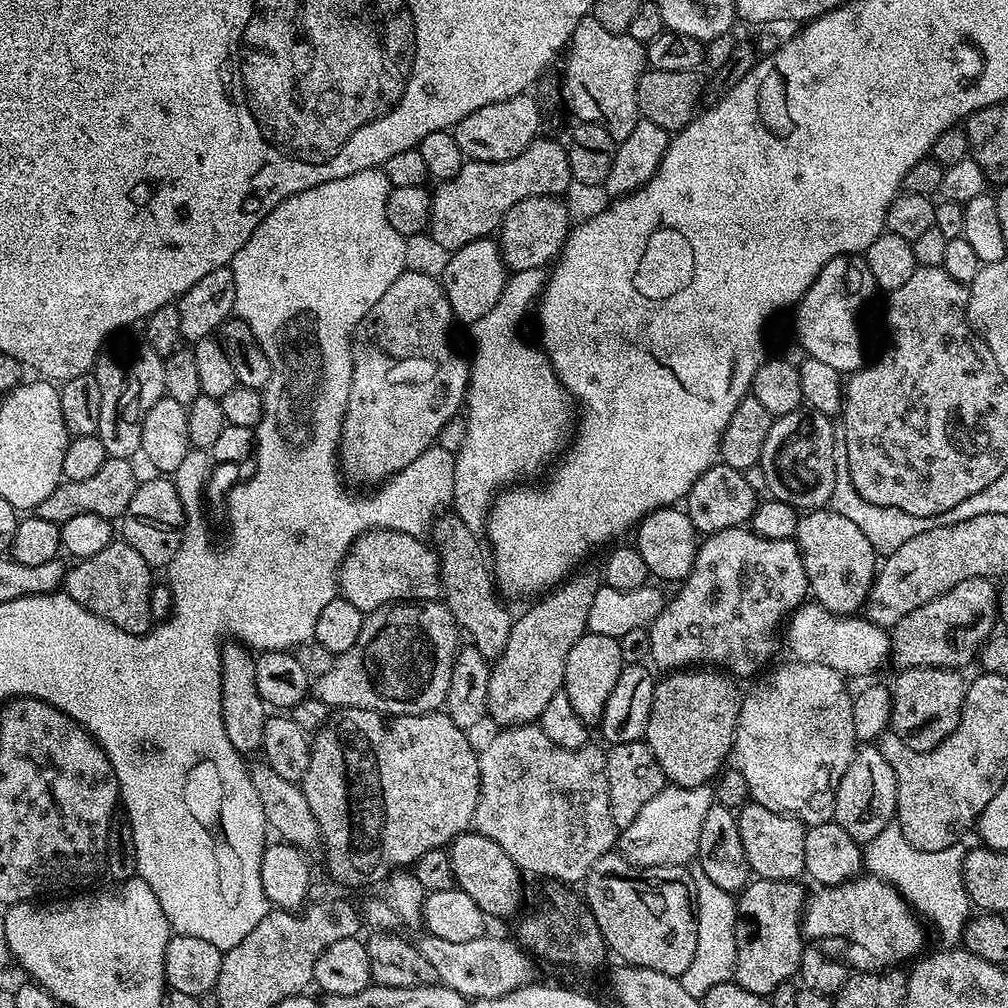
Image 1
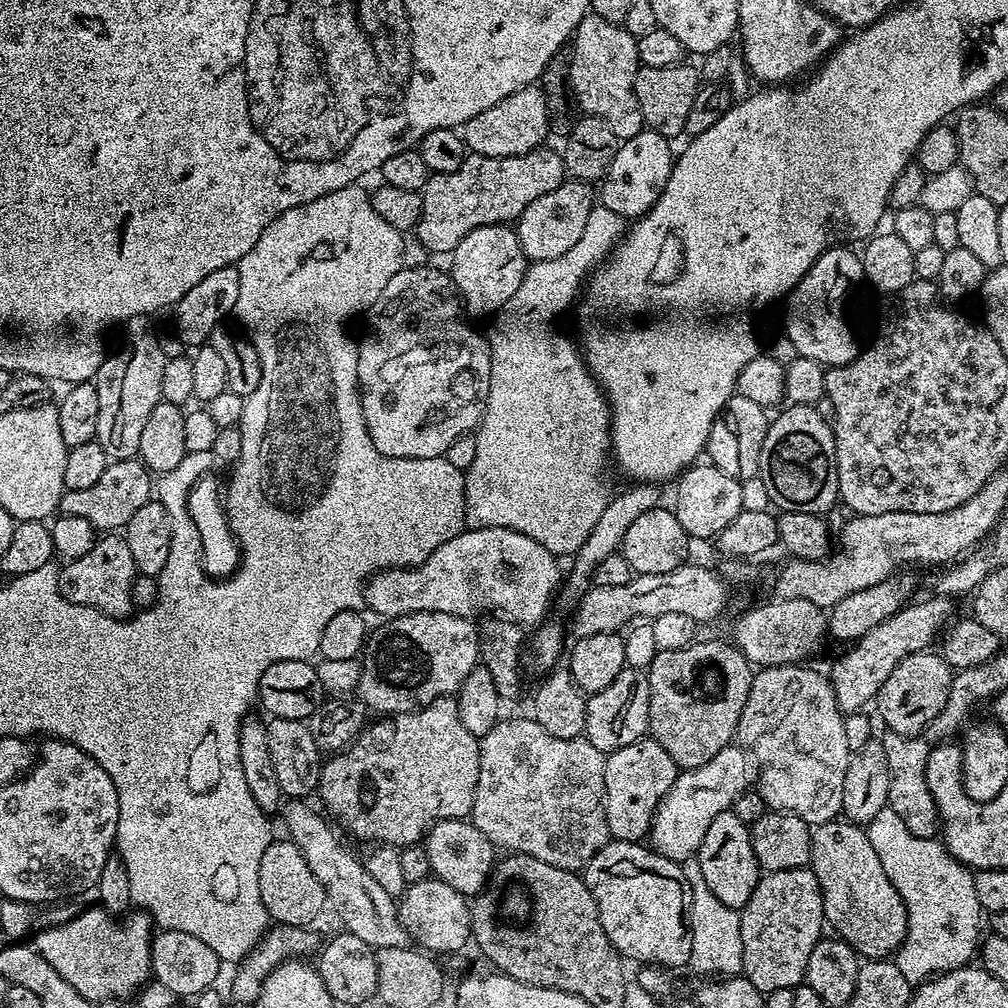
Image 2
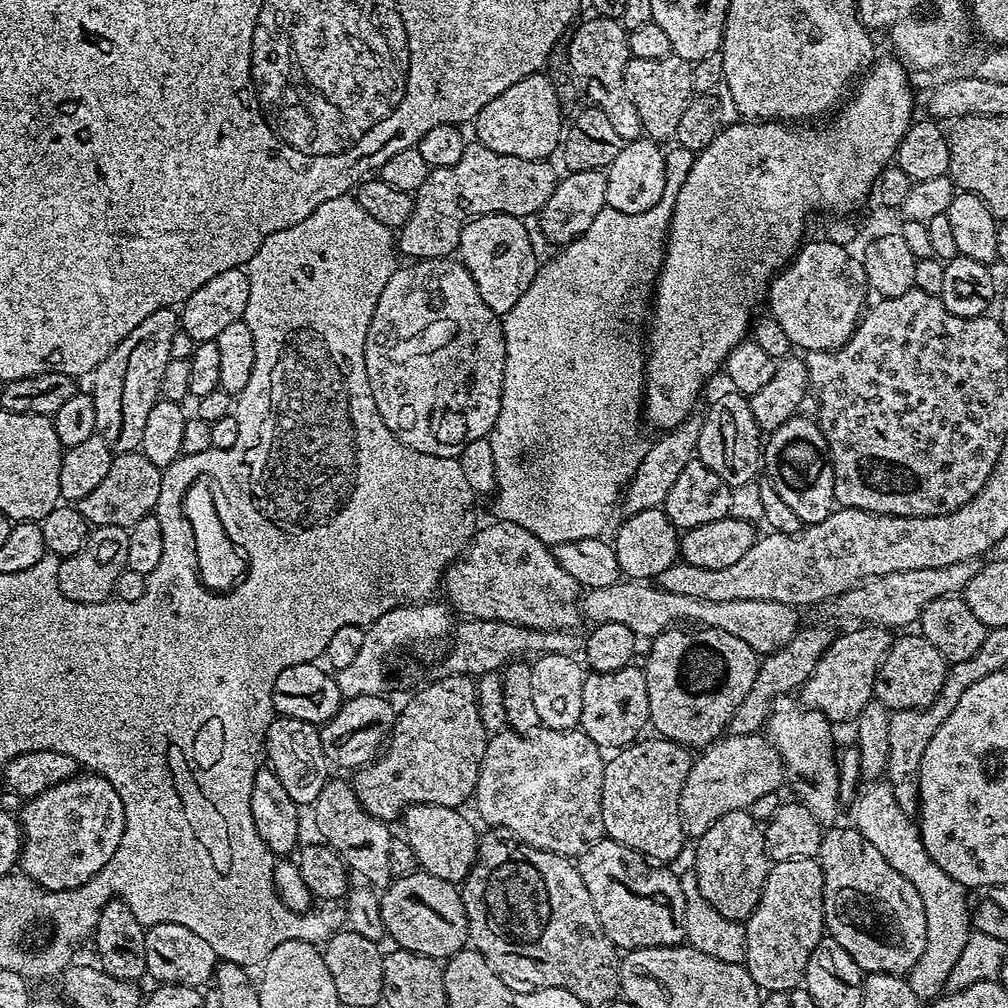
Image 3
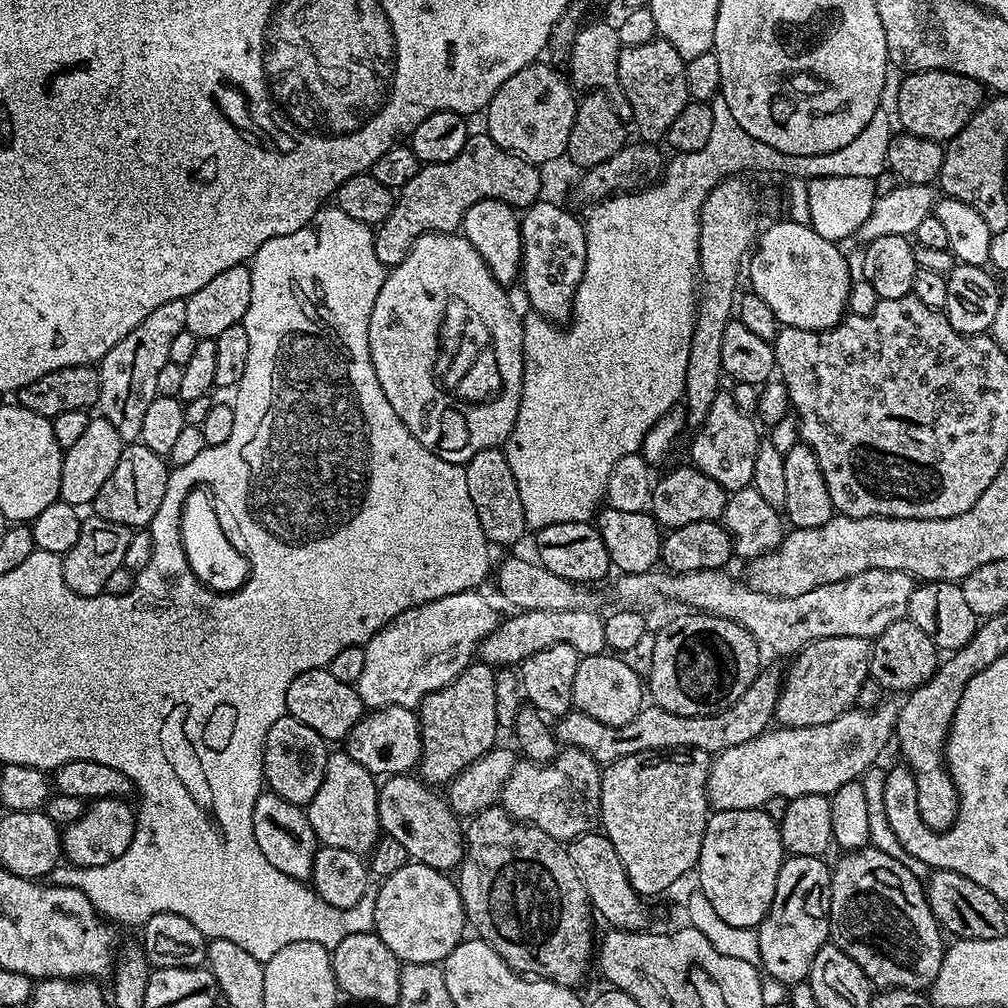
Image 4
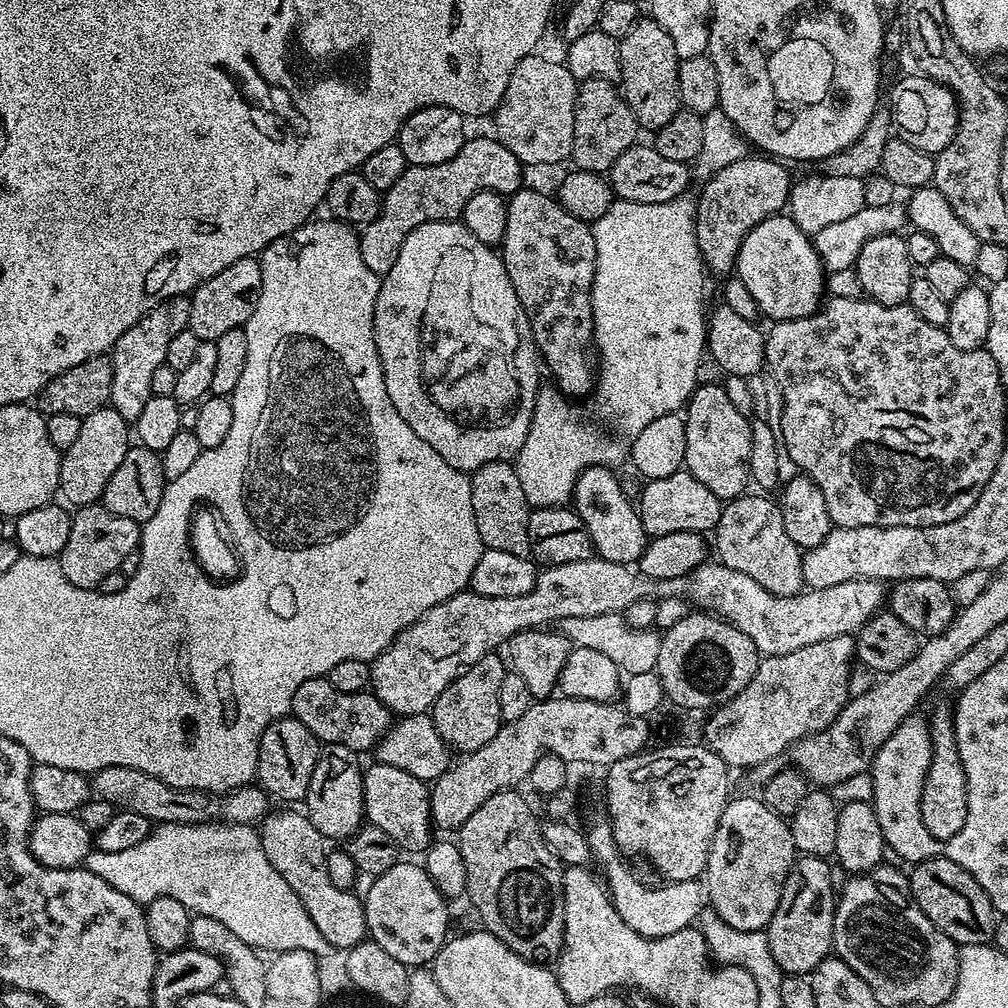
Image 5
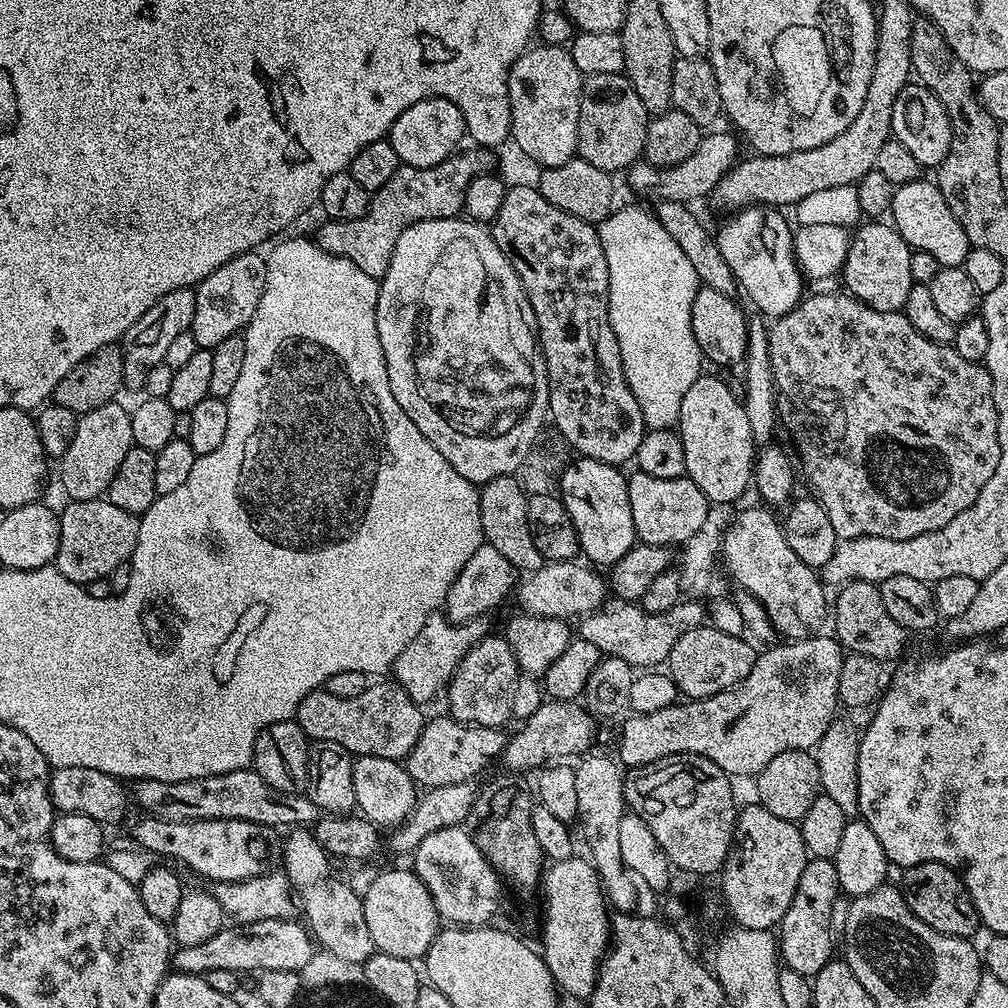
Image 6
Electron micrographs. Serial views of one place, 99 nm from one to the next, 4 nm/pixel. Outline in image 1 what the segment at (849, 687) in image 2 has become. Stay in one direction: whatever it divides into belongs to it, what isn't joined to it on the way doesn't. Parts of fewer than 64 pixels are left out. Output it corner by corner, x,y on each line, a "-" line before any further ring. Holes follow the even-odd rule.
975,576
966,582
958,582
946,594
926,602
926,606
918,606
906,618
896,623
891,629
892,650
890,653
891,663
897,669
906,668
955,668
963,669
963,664
968,664
977,659
981,644
993,635
998,624
998,588
991,579

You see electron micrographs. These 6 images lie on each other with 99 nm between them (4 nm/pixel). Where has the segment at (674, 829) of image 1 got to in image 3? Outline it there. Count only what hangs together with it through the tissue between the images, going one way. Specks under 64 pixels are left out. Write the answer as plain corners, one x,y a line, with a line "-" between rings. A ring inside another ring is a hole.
725,735
715,744
709,744
693,759
692,769
686,778
686,786
682,786
680,819
684,825
685,833
689,837
699,838
702,834
706,834
706,830
710,830
710,826
714,826
714,822
718,822
718,818
722,818
722,814
751,809
752,804
758,802
758,798
762,798
762,794
780,792
783,789
784,776
786,777
784,762
780,759
775,746
769,743
763,735

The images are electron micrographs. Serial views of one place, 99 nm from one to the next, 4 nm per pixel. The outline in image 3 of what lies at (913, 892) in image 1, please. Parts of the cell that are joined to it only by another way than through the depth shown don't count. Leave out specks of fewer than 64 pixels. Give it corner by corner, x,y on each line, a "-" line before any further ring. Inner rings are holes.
879,780
869,783
861,793
857,801
858,816
854,820
854,826
859,830
868,842
873,843
886,862
902,874
908,881
913,882
915,889
922,897
923,909
926,910
927,940
926,949
922,952
922,958
915,963
906,979
910,982
911,989
922,1002
930,1002
937,999
943,990
947,987
952,968
956,965
966,942
972,931
972,912
970,904
968,908
968,890
961,886
959,882
950,878
940,866
938,866
925,850
925,844
919,841
915,827
909,825
911,820
909,815
897,804
897,798
894,796
893,788
886,780

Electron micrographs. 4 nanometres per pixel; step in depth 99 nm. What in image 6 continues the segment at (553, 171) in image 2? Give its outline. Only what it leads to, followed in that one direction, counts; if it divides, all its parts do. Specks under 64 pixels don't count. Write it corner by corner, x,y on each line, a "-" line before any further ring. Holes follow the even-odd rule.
472,146
469,149
469,152
460,150
447,156
445,160
438,162
438,166
426,166
425,168
415,168
409,164
401,166
394,174
394,178
390,178
390,182
386,182
386,186
382,186
376,192
371,193
368,209
366,214
362,214
362,218
354,218
353,220
325,219
324,225
314,233
316,244
330,254
354,262
354,266
358,266
358,270
377,278
383,278
390,266
394,246
398,246
398,238
402,238
402,230
406,230
423,220
448,222
459,217
464,206
466,186
470,186
470,182
474,182
474,178
493,171
493,153
489,149
479,146

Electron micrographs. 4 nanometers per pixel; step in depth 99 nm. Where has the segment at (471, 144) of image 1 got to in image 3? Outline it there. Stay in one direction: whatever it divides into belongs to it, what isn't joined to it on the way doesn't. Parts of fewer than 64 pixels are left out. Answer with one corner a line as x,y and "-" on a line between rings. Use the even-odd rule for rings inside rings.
543,71
531,72
526,78
514,82
510,90
502,90
498,98
482,106
474,121
475,139
499,156
548,160
551,152
555,148
557,151
562,144
560,119
560,99
552,80

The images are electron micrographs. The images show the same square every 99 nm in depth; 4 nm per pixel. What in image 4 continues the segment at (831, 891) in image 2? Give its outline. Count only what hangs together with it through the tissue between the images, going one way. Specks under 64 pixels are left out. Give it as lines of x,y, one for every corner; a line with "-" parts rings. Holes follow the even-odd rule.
871,846
845,851
836,868
831,869
832,893
828,915
828,935
866,974
877,989
908,988
912,992
928,990
938,976
946,949
940,923
928,905
928,894
921,877
913,874
902,860
895,860

